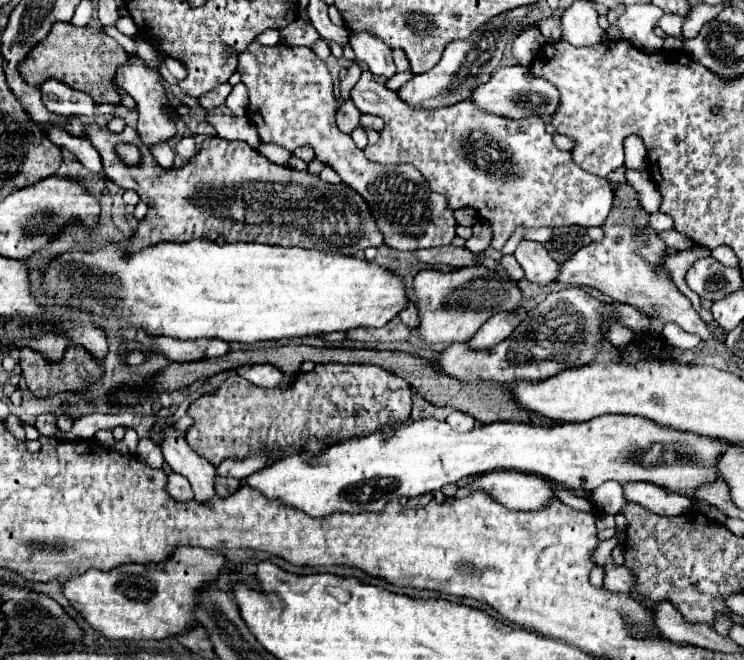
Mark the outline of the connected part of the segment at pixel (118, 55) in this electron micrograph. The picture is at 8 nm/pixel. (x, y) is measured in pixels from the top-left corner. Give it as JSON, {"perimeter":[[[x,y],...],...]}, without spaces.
{"perimeter":[[[54,23],[44,41],[40,41],[24,61],[20,61],[18,71],[28,85],[40,85],[44,79],[58,79],[64,85],[88,93],[96,103],[118,105],[120,97],[112,85],[112,77],[126,61],[126,51],[102,29],[76,27],[72,23]]]}

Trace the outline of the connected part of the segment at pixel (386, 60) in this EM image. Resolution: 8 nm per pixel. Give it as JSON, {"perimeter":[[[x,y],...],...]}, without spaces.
{"perimeter":[[[360,31],[350,37],[350,47],[354,49],[354,55],[358,61],[364,61],[368,69],[374,75],[392,77],[396,73],[396,67],[392,63],[392,51],[382,43],[380,37],[372,35],[370,31]]]}

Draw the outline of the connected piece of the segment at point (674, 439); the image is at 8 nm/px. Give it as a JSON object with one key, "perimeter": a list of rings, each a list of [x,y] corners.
{"perimeter":[[[602,415],[584,423],[560,423],[560,425],[536,425],[518,421],[500,421],[492,425],[476,427],[468,433],[458,433],[448,427],[446,421],[438,419],[416,419],[410,425],[398,429],[380,429],[376,433],[354,437],[324,449],[320,455],[296,453],[272,463],[244,481],[260,491],[266,499],[276,499],[286,507],[296,507],[310,517],[324,517],[336,511],[342,513],[364,513],[364,511],[384,511],[392,499],[418,497],[424,493],[436,493],[446,483],[454,483],[472,475],[484,475],[488,471],[520,471],[540,475],[554,483],[562,483],[568,489],[582,489],[592,493],[604,481],[618,481],[626,485],[630,481],[648,481],[660,485],[672,493],[682,493],[692,497],[696,485],[716,479],[716,459],[724,451],[722,439],[710,439],[692,435],[690,431],[672,431],[670,427],[660,427],[650,419],[636,415]]]}

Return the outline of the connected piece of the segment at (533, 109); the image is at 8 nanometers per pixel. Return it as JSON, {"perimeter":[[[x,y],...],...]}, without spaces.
{"perimeter":[[[504,67],[498,69],[488,83],[476,87],[470,95],[470,101],[492,115],[502,115],[502,117],[510,117],[510,119],[522,119],[522,117],[530,117],[530,115],[552,115],[552,111],[556,111],[556,89],[542,79],[536,79],[530,75],[528,67]]]}

